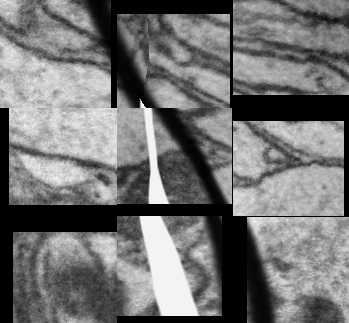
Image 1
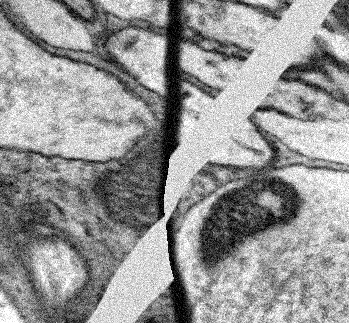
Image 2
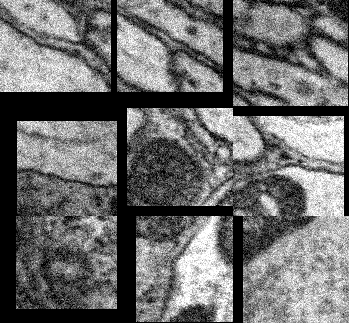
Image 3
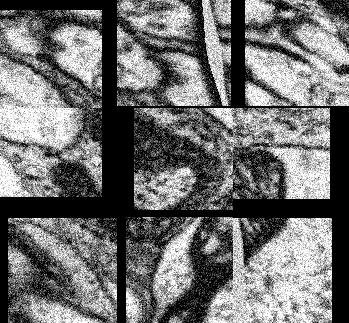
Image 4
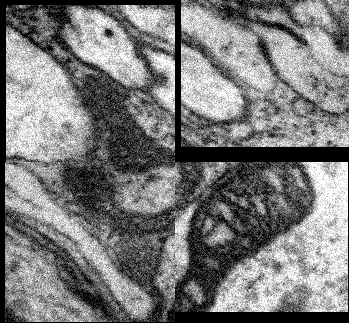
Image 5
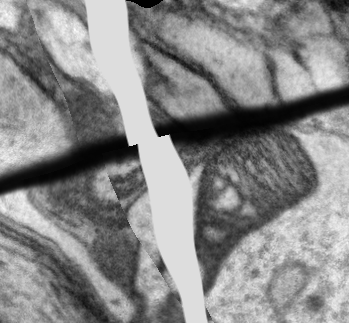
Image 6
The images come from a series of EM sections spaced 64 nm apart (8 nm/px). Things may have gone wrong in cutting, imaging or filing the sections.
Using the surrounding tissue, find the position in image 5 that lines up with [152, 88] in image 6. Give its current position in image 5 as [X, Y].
[140, 78]

